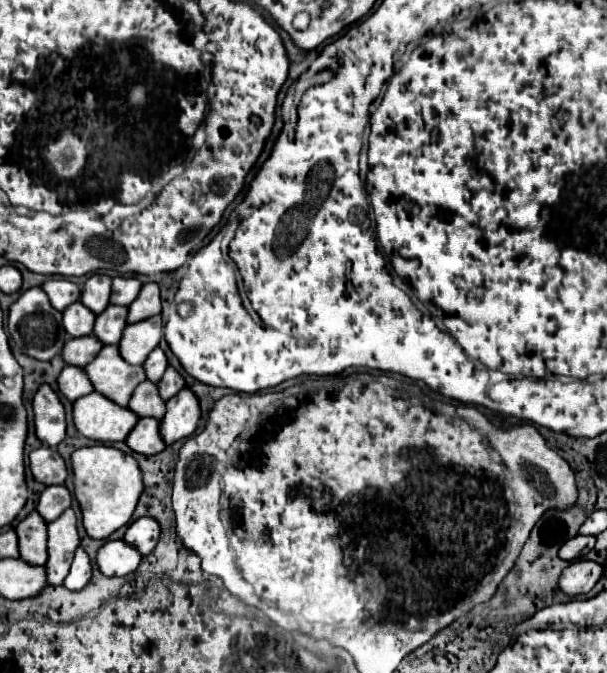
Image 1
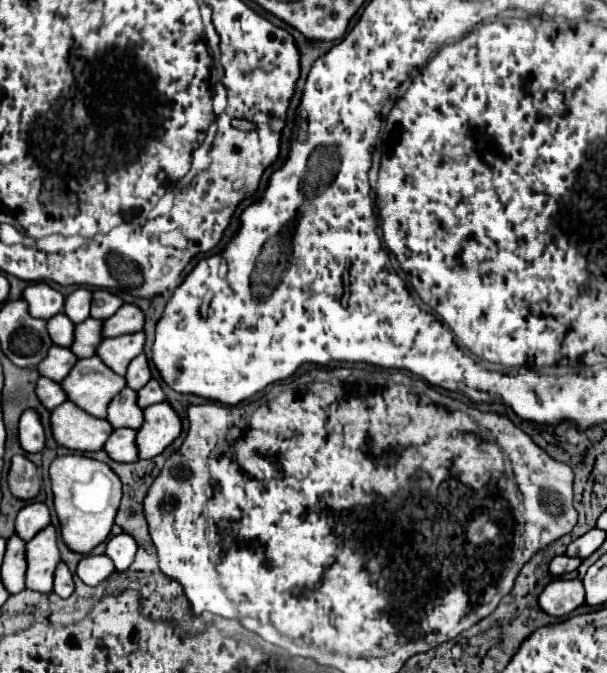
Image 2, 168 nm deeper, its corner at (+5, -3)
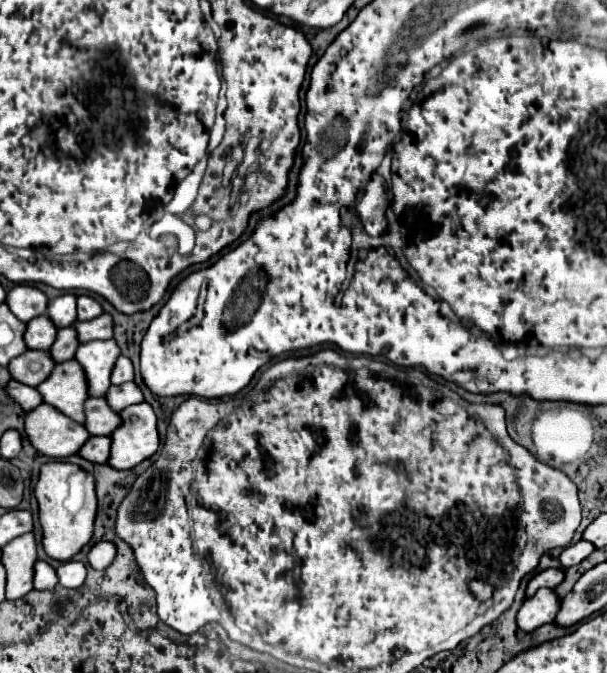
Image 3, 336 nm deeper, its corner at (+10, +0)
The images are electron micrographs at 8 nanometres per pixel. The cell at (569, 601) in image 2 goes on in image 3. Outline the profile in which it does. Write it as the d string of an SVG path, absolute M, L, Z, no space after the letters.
M537 590L533 598L527 598L517 612L517 628L523 632L533 632L543 624L551 624L557 614L559 602L553 590Z

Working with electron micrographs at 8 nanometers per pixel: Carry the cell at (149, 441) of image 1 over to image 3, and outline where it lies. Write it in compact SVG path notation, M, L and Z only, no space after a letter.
M101 436L101 438L89 438L81 450L79 450L79 456L89 460L89 462L95 462L95 464L105 464L107 458L109 458L109 438L107 436Z

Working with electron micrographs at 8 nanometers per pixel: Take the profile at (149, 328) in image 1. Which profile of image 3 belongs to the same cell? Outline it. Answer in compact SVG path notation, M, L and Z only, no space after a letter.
M93 340L77 348L75 360L81 364L85 372L89 396L103 396L105 390L111 386L109 374L117 358L119 358L119 350L113 340L103 340L103 342Z

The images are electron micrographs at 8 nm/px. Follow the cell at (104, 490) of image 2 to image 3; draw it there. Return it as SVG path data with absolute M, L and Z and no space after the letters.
M47 462L41 466L41 474L33 492L39 502L39 524L43 530L41 544L45 554L59 562L71 560L91 540L93 534L97 514L93 476L67 462Z

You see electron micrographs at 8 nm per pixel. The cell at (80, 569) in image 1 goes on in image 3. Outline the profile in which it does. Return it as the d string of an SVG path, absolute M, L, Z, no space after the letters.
M43 560L35 562L33 572L35 572L33 574L33 588L35 590L55 590L57 576L55 576L55 570L47 562L43 562Z

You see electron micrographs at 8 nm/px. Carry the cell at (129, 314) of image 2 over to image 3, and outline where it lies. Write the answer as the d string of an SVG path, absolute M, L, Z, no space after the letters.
M101 314L87 322L75 322L79 342L91 342L91 340L109 340L113 336L113 322L109 314Z

